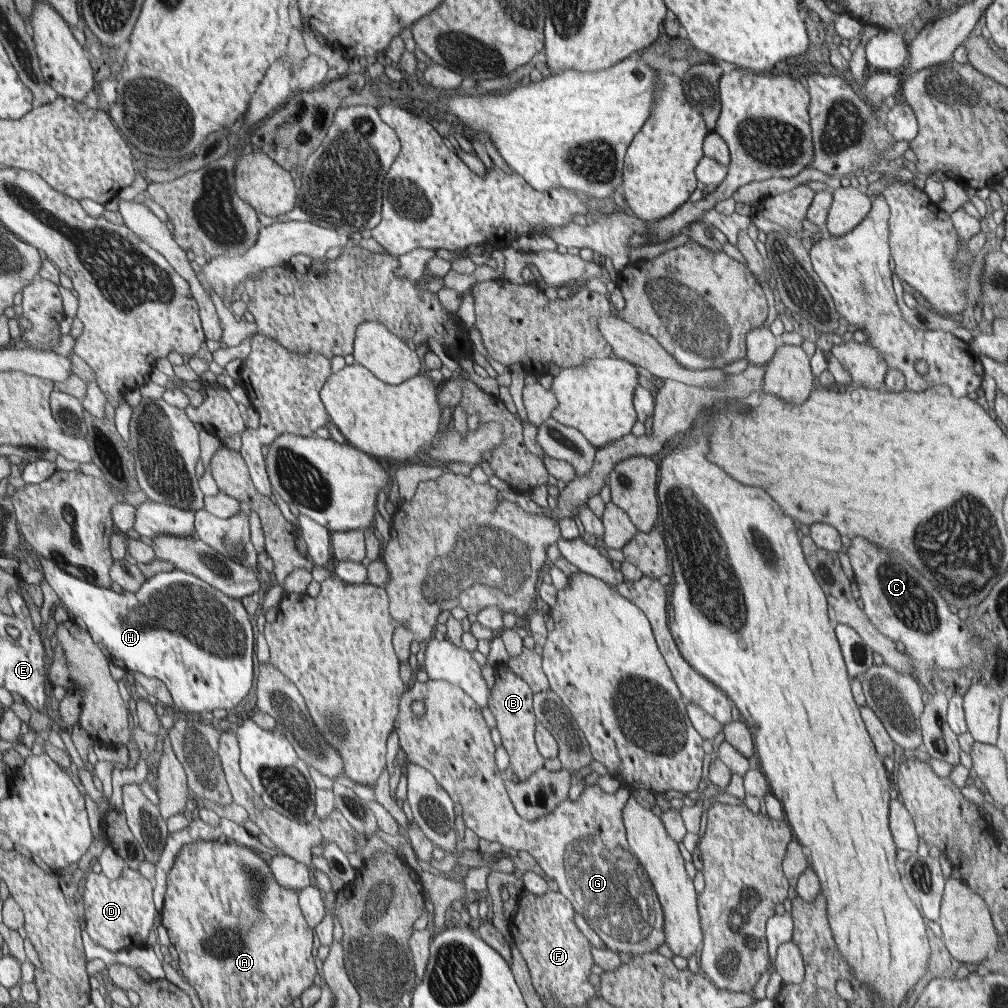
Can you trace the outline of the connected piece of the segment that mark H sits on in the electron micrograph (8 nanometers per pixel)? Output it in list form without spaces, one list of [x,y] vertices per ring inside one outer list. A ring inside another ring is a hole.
[[[38,554],[36,556],[39,568],[53,592],[56,592],[74,619],[84,621],[87,631],[103,647],[112,664],[129,672],[141,672],[148,678],[161,680],[179,709],[196,714],[212,712],[216,708],[230,710],[242,704],[242,700],[250,694],[254,678],[252,668],[254,634],[248,612],[240,604],[240,599],[229,597],[204,579],[176,568],[149,577],[136,592],[116,593],[112,589],[80,580],[79,577],[58,568],[51,560],[47,558],[39,560]]]

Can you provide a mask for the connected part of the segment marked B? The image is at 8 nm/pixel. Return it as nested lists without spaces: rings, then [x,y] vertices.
[[[508,665],[495,666],[495,685],[488,708],[496,718],[496,728],[502,738],[502,746],[510,756],[508,772],[515,775],[517,781],[526,780],[531,774],[545,766],[535,740],[538,718],[534,710],[534,692],[529,684],[522,680]]]

